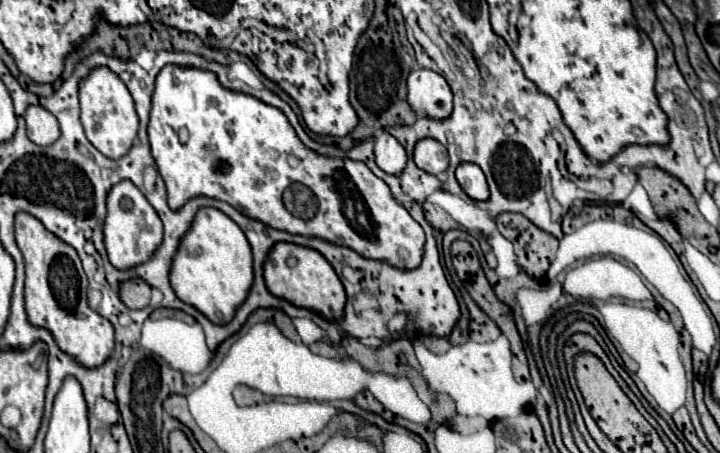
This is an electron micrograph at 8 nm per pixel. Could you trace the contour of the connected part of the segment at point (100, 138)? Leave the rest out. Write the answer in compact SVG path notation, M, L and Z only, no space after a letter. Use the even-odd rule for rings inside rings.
M107 66L91 68L79 82L79 102L81 102L81 124L89 142L109 158L121 158L133 146L139 130L139 118L133 106L133 98L123 84L123 80Z

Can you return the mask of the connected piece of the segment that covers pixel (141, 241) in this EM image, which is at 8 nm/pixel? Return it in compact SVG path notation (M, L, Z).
M121 180L107 192L107 216L103 224L103 240L107 258L115 268L131 268L151 258L163 240L163 224L155 208L147 202L143 192L131 182Z

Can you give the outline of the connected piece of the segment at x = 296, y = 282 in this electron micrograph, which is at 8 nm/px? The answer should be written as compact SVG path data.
M291 242L273 244L263 264L263 278L271 294L287 298L289 302L295 302L295 306L311 308L323 314L327 320L343 318L343 306L345 306L343 284L333 266L317 250Z

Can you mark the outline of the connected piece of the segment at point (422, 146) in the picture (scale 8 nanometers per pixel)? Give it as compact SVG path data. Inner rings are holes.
M423 138L415 144L415 164L429 174L441 174L447 170L447 148L435 138Z

